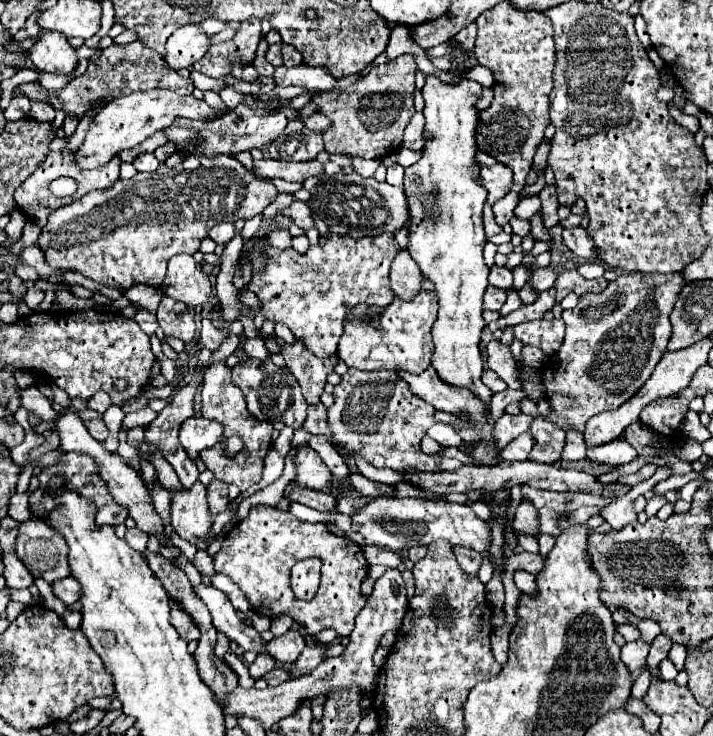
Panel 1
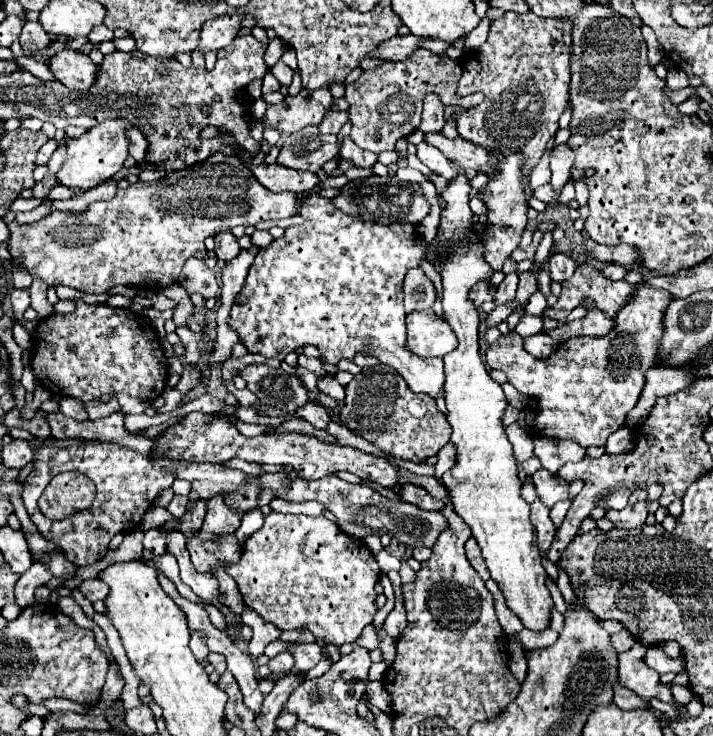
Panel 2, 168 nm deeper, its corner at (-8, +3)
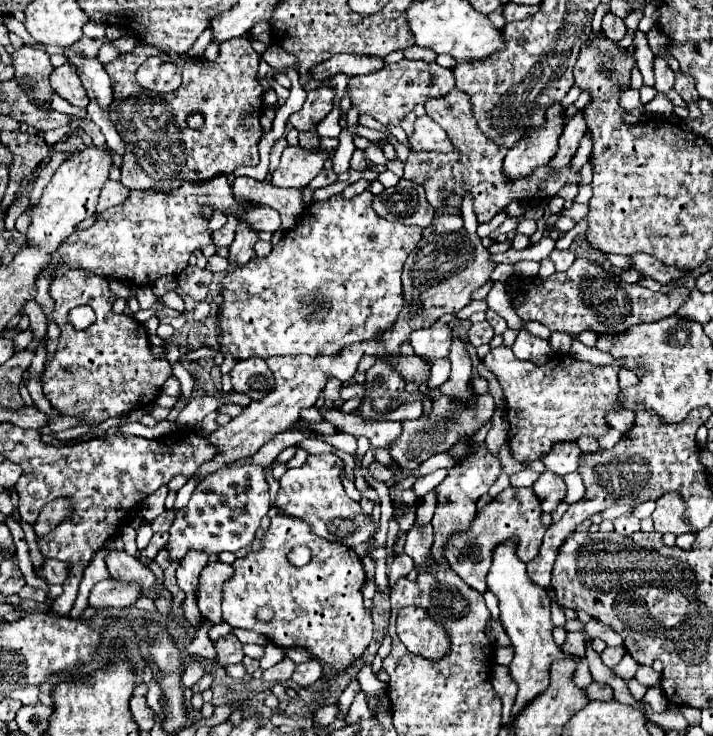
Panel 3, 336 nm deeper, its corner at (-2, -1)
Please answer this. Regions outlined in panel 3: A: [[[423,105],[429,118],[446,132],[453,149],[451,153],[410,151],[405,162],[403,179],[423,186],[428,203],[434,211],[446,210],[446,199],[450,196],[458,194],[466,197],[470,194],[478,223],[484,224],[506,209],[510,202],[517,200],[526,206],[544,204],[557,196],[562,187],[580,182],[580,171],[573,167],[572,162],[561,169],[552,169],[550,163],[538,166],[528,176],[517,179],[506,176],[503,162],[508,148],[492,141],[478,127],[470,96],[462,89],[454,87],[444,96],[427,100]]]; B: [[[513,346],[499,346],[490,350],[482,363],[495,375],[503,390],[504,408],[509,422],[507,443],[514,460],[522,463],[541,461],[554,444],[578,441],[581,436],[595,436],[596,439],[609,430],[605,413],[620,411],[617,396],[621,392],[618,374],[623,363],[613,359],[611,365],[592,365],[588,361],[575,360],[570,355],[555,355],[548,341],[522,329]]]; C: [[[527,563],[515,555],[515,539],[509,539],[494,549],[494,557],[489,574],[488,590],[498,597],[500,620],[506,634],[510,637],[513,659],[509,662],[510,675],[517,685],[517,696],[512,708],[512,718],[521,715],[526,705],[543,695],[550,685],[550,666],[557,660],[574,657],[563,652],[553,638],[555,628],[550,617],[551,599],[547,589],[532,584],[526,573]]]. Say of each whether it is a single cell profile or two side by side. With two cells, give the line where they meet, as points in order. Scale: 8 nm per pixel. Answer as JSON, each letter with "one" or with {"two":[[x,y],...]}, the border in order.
{"A":"one","B":{"two":[[511,348],[511,351],[519,359],[538,365],[555,356]]},"C":"one"}

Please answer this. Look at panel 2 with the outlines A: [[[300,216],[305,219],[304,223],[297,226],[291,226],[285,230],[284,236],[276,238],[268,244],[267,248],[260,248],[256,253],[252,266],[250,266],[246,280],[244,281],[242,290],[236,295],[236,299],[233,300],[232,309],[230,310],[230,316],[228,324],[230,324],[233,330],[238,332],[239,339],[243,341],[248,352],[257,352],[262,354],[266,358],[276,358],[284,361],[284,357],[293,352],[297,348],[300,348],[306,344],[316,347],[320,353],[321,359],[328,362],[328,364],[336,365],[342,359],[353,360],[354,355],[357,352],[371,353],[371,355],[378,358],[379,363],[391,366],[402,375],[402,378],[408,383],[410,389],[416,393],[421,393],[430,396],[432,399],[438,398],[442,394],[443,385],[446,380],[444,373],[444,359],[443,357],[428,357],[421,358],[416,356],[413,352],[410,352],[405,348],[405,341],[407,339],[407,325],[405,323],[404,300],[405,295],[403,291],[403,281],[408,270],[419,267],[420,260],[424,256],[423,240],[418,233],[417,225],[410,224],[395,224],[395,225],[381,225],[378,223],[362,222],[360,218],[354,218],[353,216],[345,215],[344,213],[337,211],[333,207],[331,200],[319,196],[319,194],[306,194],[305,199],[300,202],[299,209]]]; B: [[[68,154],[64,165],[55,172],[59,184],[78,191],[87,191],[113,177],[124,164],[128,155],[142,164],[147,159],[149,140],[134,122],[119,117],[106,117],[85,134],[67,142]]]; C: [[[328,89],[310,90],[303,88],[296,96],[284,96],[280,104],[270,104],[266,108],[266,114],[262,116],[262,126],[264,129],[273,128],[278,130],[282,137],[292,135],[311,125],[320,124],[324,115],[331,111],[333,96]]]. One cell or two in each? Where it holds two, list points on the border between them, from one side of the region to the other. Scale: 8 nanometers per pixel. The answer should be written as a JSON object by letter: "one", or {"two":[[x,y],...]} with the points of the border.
{"A":"one","B":{"two":[[135,128],[129,128],[126,131],[130,141],[129,154]]},"C":"one"}

